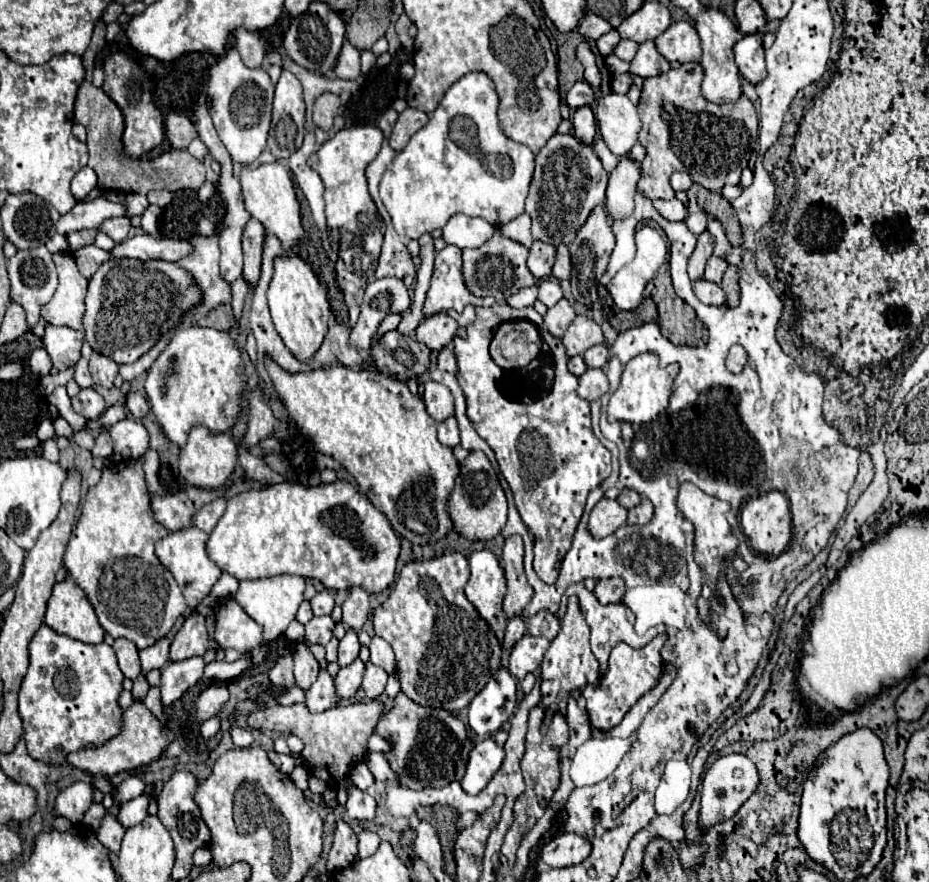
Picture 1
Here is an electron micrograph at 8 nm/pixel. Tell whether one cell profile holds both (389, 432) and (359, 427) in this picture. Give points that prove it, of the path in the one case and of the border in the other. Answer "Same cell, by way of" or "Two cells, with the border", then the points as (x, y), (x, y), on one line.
Same cell, by way of (374, 433)

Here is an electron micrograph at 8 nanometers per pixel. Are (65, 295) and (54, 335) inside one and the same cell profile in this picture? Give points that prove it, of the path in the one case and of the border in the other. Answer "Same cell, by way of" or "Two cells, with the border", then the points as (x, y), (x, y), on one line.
Two cells, with the border (46, 323), (52, 323), (60, 326), (64, 325), (76, 330), (83, 329)

